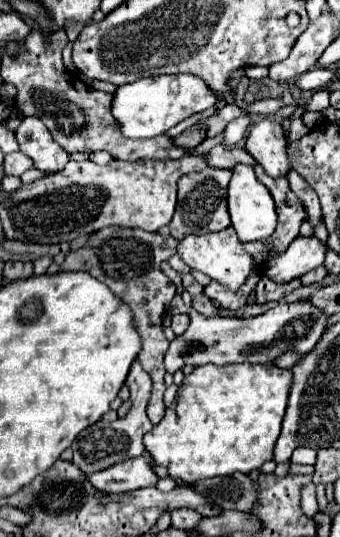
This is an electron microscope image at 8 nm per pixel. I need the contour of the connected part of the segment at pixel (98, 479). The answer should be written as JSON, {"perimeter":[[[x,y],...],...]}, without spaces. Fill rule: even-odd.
{"perimeter":[[[144,456],[118,462],[110,468],[104,468],[100,472],[94,472],[88,476],[92,480],[92,486],[98,492],[132,492],[146,486],[156,486],[158,478],[152,472],[152,466]]]}

